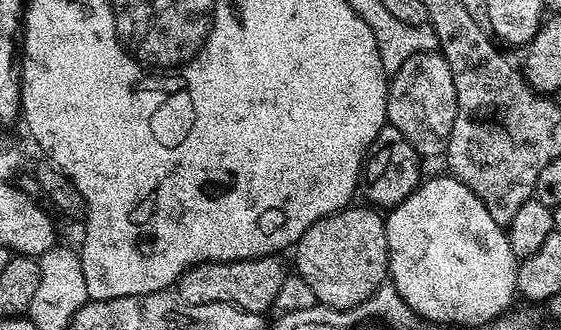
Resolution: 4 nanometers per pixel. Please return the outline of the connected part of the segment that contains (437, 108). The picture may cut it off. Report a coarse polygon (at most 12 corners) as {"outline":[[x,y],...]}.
{"outline":[[437,51],[389,81],[387,121],[418,154],[440,154],[457,114]]}

